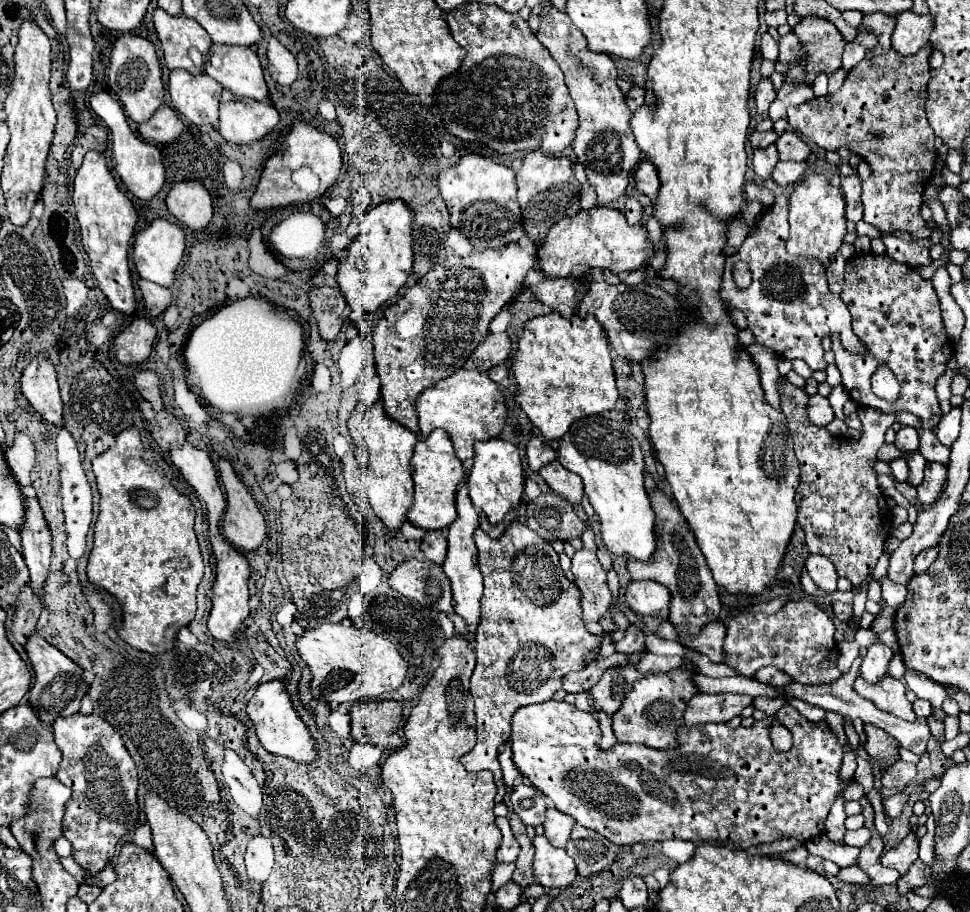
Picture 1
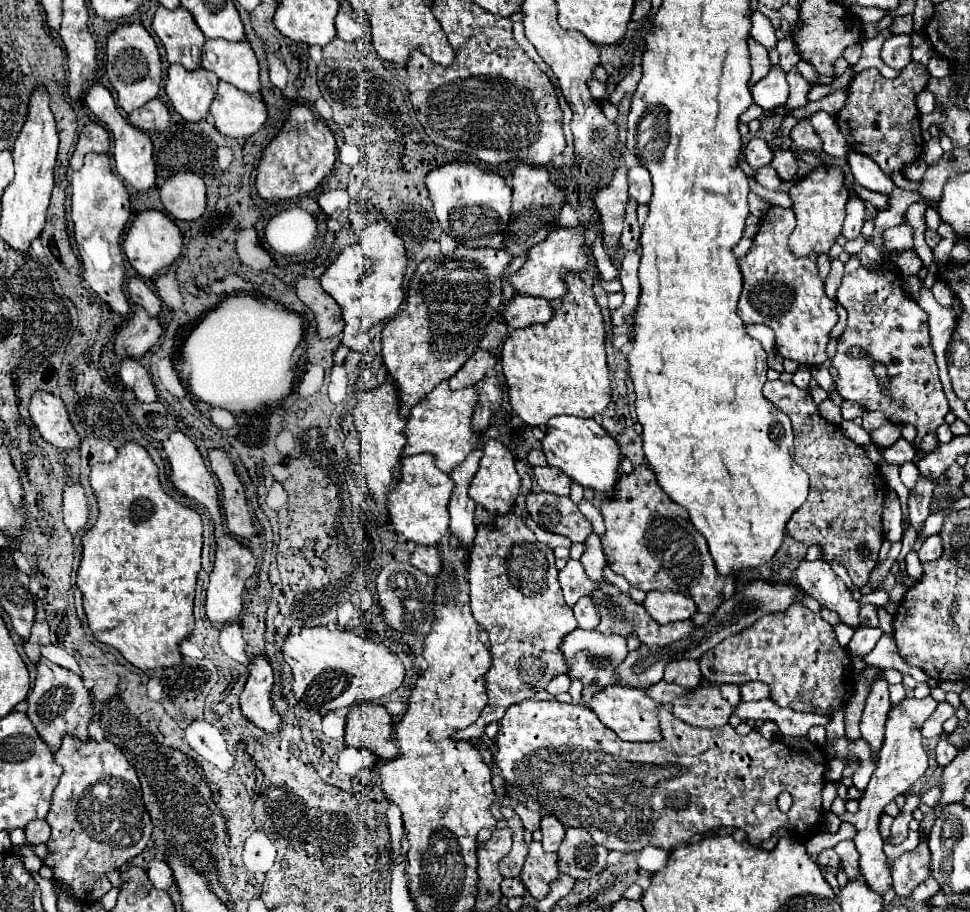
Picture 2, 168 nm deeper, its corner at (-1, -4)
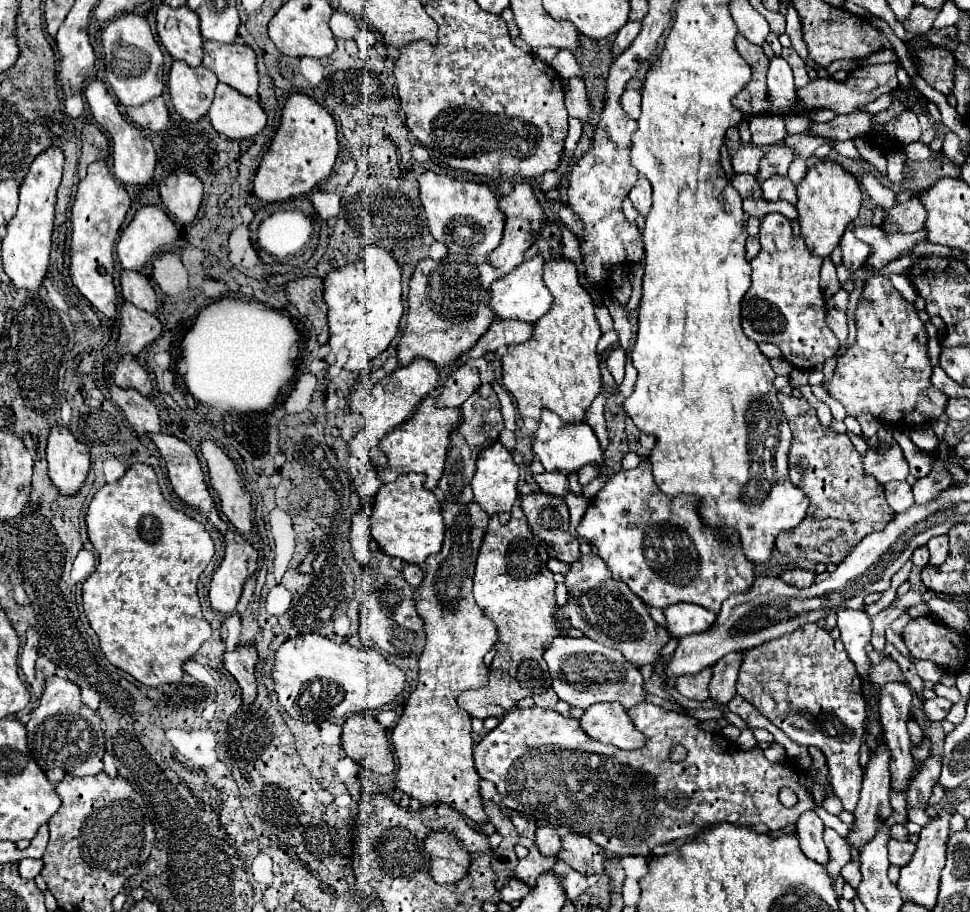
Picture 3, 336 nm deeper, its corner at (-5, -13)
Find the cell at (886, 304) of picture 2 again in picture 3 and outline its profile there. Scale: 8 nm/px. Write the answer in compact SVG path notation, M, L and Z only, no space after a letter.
M873 277L873 281L863 287L863 303L859 303L855 309L855 325L857 339L853 347L839 359L833 381L827 387L827 393L841 401L841 405L847 409L847 415L873 415L891 429L911 429L945 415L949 399L931 383L933 365L927 353L929 335L925 323L917 317L915 307L907 303L905 297L893 287L889 277Z

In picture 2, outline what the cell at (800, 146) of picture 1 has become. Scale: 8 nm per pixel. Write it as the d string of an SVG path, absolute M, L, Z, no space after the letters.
M775 150L773 152L773 160L769 164L771 168L775 168L777 176L781 176L783 182L789 182L795 178L797 172L797 158L793 152L789 150Z

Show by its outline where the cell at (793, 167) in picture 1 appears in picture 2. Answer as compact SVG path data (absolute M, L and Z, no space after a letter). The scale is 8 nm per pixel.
M765 166L765 168L759 168L753 172L753 178L767 190L777 190L781 188L781 178L777 176L777 172L771 168L771 166Z

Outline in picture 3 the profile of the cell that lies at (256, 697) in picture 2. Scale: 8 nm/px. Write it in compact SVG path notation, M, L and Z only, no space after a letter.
M253 645L237 647L233 653L223 655L225 669L237 679L243 691L243 703L253 705L257 699L257 681L255 681L255 665L259 657Z

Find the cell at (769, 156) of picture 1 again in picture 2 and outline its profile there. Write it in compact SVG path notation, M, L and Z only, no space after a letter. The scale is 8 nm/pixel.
M751 138L743 150L743 156L745 156L745 162L757 170L761 166L767 166L773 158L773 150L769 148L769 144L761 138Z

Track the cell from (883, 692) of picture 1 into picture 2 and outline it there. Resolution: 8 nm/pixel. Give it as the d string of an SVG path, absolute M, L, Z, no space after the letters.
M931 696L927 698L907 698L903 700L897 708L891 708L889 718L887 718L887 726L885 726L885 742L883 748L879 752L879 762L877 768L871 776L871 782L863 794L863 798L859 800L859 812L857 814L849 814L845 812L843 816L839 816L839 820L843 822L851 822L857 828L857 836L853 838L855 848L859 852L859 866L861 866L861 874L863 880L869 884L869 888L877 894L885 894L893 884L891 884L891 870L887 866L887 856L883 852L883 838L879 834L879 818L883 814L883 808L897 796L907 792L927 770L927 752L923 750L923 736L921 736L921 726L923 722L933 714L933 710L937 708L937 700L933 700Z

